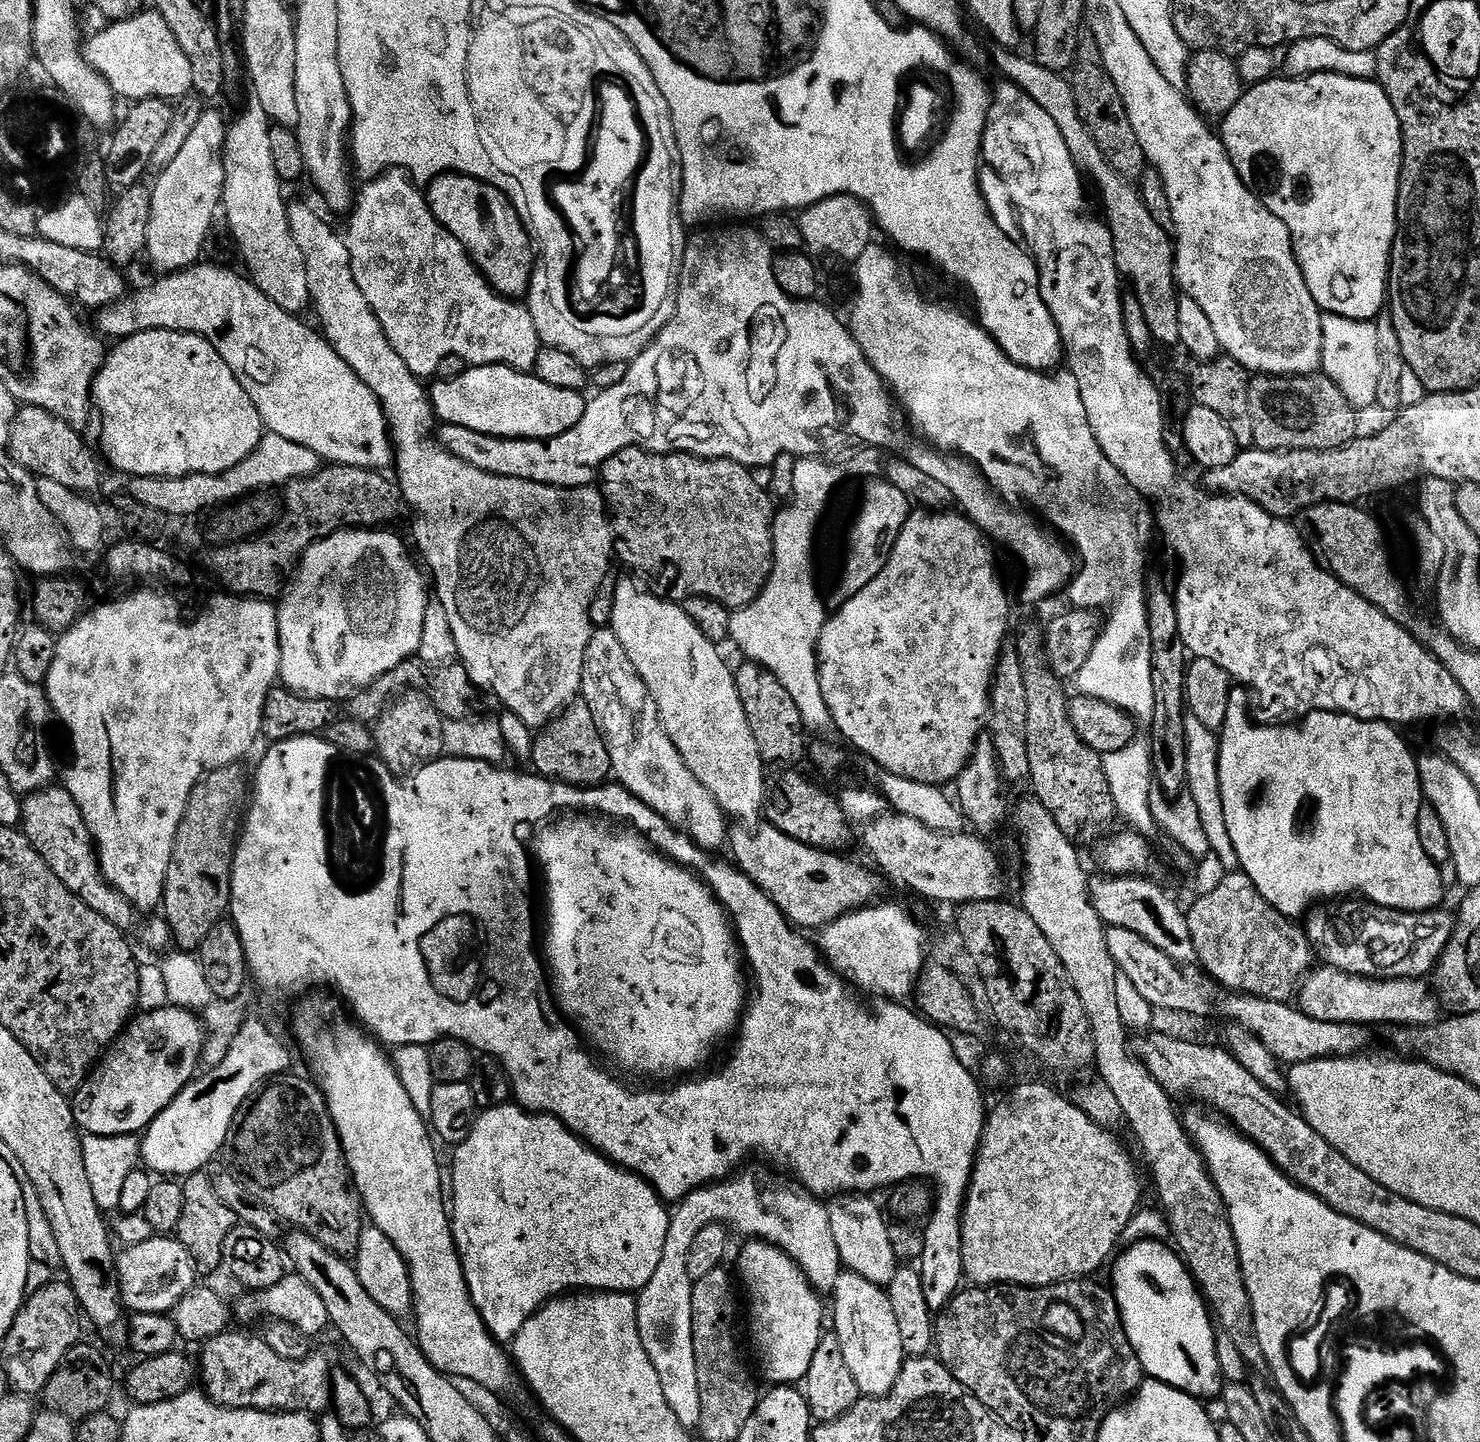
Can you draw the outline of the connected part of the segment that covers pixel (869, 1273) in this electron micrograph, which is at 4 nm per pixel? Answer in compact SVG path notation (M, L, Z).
M841 1194L835 1197L830 1208L830 1230L834 1230L840 1263L847 1271L861 1275L868 1282L887 1286L890 1278L894 1278L898 1261L894 1245L890 1242L889 1221L881 1205L879 1208L872 1200L875 1199L864 1194Z

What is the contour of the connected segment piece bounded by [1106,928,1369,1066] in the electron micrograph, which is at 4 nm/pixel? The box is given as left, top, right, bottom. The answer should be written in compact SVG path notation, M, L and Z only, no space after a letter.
M1108 928L1106 942L1118 971L1134 982L1135 989L1152 1004L1153 1009L1185 1011L1201 1018L1208 1018L1212 1011L1221 1012L1225 1021L1242 1026L1255 1040L1262 1042L1262 1046L1266 1046L1281 1065L1324 1060L1327 1056L1354 1056L1358 1050L1367 1049L1364 1047L1368 1044L1369 1029L1365 1025L1318 1022L1291 1003L1245 996L1242 992L1227 992L1204 974L1187 976L1181 965L1162 954L1162 950L1150 946L1146 938L1138 938L1134 930Z

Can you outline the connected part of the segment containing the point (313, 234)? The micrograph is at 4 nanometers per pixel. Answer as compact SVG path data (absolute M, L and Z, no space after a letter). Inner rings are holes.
M288 204L288 221L290 230L294 234L294 242L298 250L302 250L302 258L306 262L306 282L310 286L310 304L316 308L316 316L320 319L318 323L319 331L322 333L328 345L354 370L356 377L364 383L374 395L379 398L380 405L384 411L385 418L388 419L388 431L394 449L394 473L398 481L398 492L408 503L408 508L412 511L412 536L416 539L416 548L420 551L419 559L424 559L423 567L432 571L430 584L436 587L435 603L440 605L442 610L446 610L446 618L450 621L450 630L454 630L454 642L456 643L456 655L462 661L462 667L468 671L468 677L476 683L476 687L481 693L489 694L493 692L498 699L504 703L503 707L507 711L518 714L522 722L533 730L545 728L552 719L563 712L573 700L581 695L580 683L582 682L582 670L584 669L584 651L590 642L594 625L588 613L588 601L594 595L592 579L603 570L608 564L608 559L614 556L614 533L610 523L609 513L606 511L604 497L595 487L589 486L582 489L574 488L552 488L548 484L535 484L529 480L519 480L518 478L506 478L505 476L492 476L488 472L482 472L462 462L454 454L450 454L447 448L434 442L428 435L432 432L434 425L434 413L432 401L426 388L423 388L421 381L398 358L394 346L386 338L374 310L370 310L370 302L366 302L366 294L358 290L358 282L354 282L354 270L350 266L350 250L344 244L344 236L336 233L318 213L312 208L307 208L304 204Z

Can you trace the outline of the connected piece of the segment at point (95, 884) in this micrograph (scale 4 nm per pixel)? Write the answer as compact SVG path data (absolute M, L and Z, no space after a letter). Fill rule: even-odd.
M49 786L33 792L22 804L22 831L24 837L32 843L38 852L58 874L58 882L66 886L74 895L79 896L90 910L102 914L114 926L128 930L132 924L134 909L132 903L118 890L114 890L100 874L100 861L92 843L92 835L82 818L82 810L78 810L78 802L70 798L70 794L62 786Z

